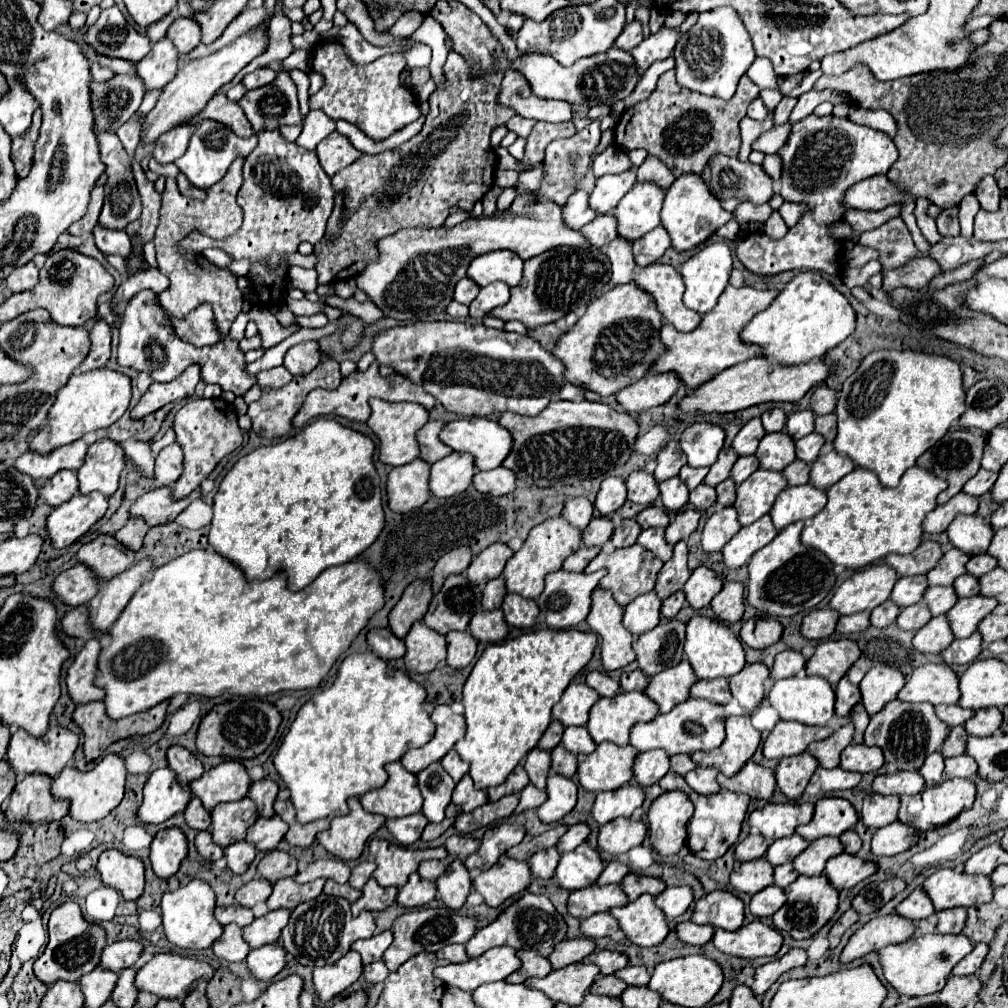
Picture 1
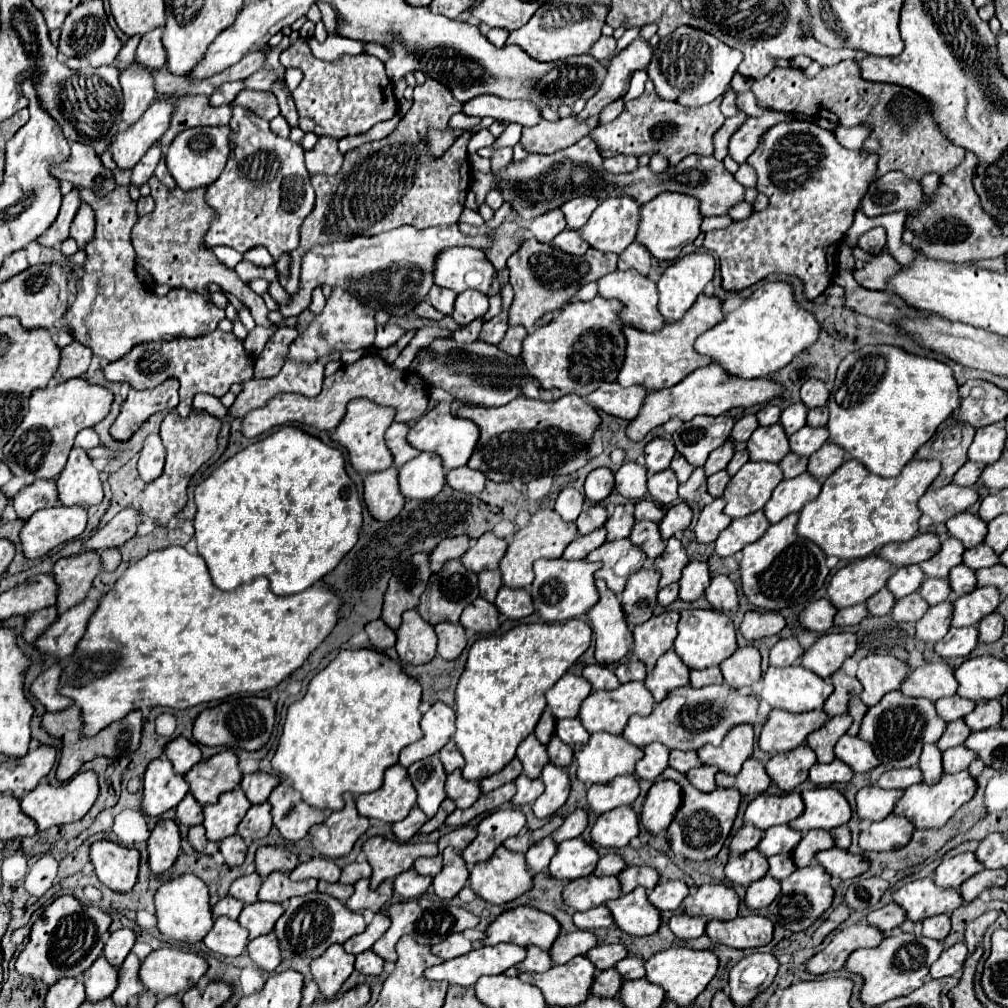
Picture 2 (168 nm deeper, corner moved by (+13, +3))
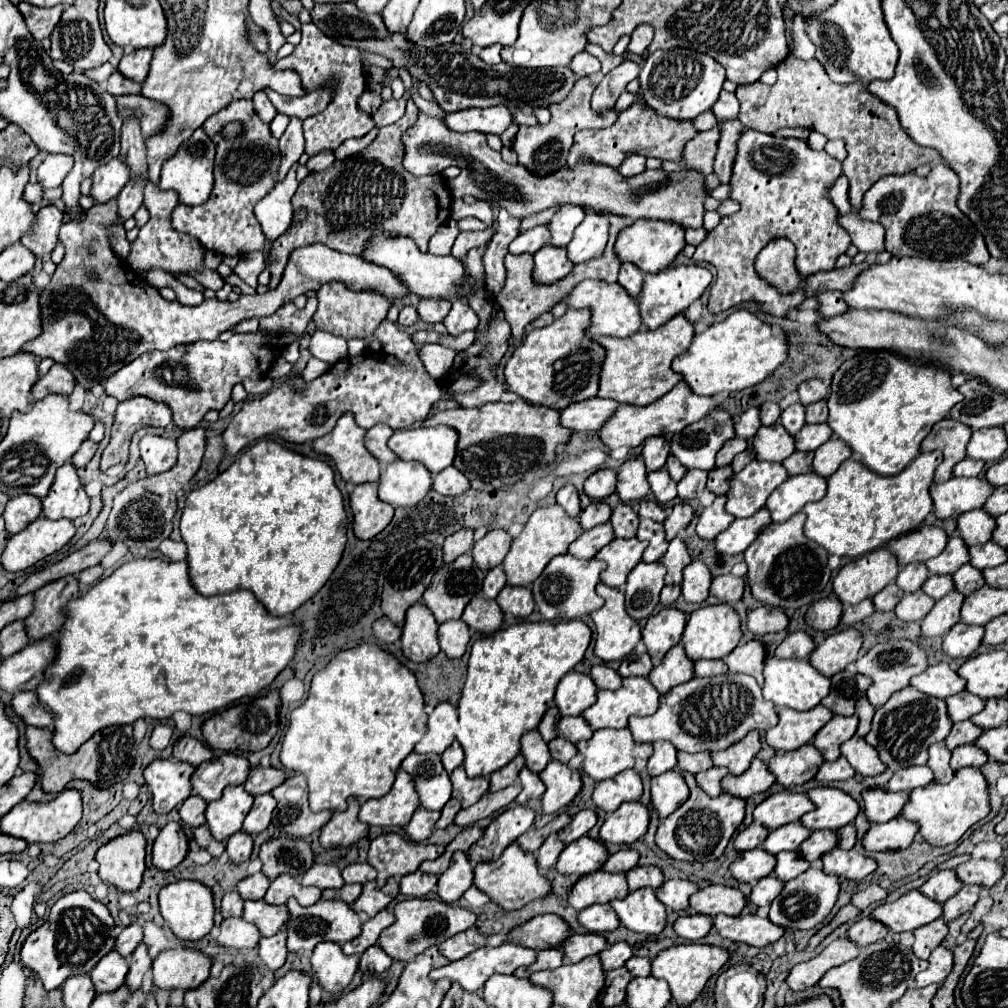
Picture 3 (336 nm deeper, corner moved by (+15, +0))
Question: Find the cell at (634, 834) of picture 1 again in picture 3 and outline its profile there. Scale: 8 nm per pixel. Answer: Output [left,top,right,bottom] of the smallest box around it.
[599,802,649,846]

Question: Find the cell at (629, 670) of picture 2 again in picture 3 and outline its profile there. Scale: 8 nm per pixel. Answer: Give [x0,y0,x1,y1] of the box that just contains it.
[619,654,653,678]

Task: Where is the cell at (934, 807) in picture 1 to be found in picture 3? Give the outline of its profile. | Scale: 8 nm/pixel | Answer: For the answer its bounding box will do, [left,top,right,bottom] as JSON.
[901,768,989,846]

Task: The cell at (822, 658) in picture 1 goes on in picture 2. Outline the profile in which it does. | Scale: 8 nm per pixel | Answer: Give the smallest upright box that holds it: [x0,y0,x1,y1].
[801,631,857,677]

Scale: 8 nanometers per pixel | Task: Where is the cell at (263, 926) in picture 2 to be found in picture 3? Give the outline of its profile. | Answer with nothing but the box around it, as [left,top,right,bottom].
[243,900,289,936]

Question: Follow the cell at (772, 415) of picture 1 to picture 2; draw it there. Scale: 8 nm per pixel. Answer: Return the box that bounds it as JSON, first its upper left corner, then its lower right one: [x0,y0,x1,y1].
[757,405,781,425]

